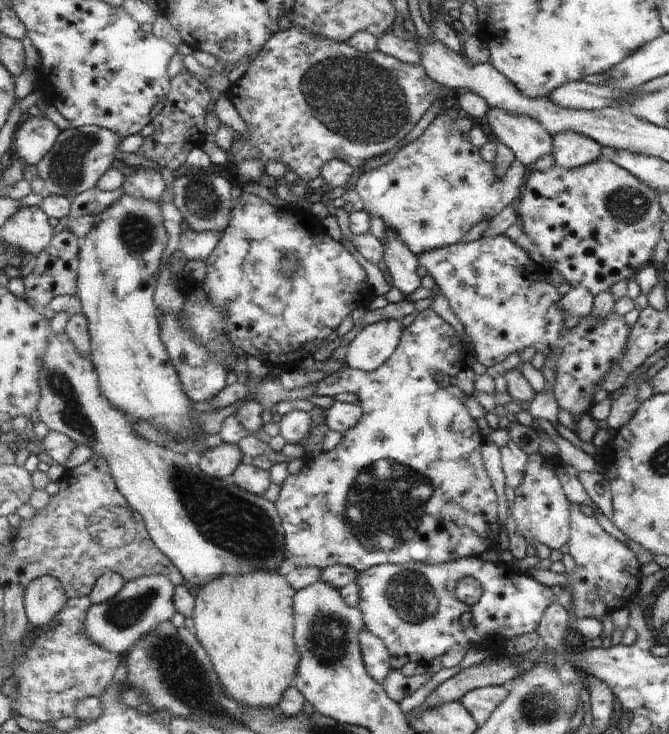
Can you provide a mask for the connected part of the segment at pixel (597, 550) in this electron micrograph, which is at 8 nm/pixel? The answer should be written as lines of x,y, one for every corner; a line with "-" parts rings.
572,504
572,538
566,550
573,555
577,566
567,575
553,573
550,570
531,568
534,570
533,578
545,583
548,587
559,586
565,588
571,585
576,606
576,616
595,617
600,621
607,613
621,610
627,602
637,595
637,588
644,577
644,568
639,564
633,550
622,540
621,542
611,536
594,515
585,516
579,511
579,505

